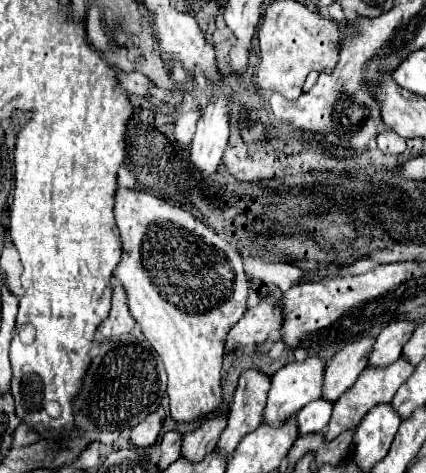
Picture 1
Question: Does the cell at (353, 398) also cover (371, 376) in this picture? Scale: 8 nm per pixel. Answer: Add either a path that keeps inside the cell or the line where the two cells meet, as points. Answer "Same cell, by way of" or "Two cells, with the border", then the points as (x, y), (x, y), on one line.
Same cell, by way of (367, 392)

